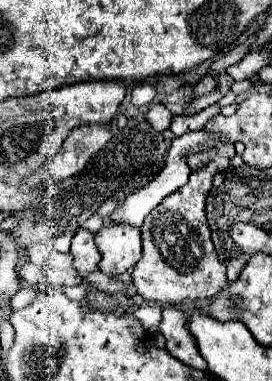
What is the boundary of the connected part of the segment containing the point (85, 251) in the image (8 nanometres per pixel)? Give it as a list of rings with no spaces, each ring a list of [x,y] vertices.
[[[77,229],[73,243],[71,243],[71,255],[73,255],[73,265],[79,271],[79,275],[83,277],[83,285],[87,285],[91,289],[91,283],[85,279],[89,273],[99,271],[99,261],[101,261],[101,253],[93,241],[93,233],[89,233],[87,229]]]

